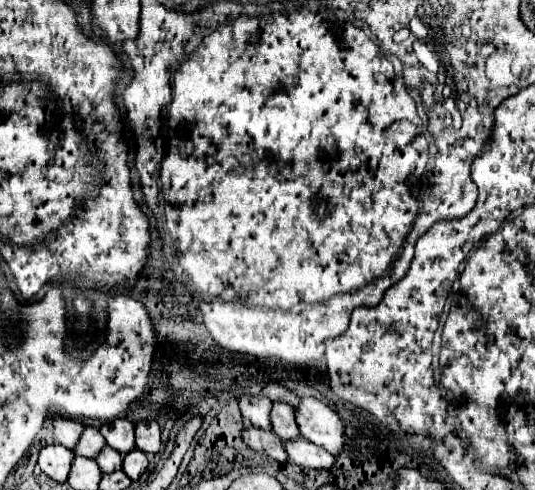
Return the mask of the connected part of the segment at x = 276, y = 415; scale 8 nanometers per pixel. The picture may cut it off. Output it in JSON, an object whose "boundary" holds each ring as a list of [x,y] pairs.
{"boundary":[[[273,402],[269,418],[271,418],[273,432],[281,440],[289,440],[289,438],[299,436],[297,434],[297,424],[293,422],[293,408],[289,404],[285,404],[285,402]]]}

